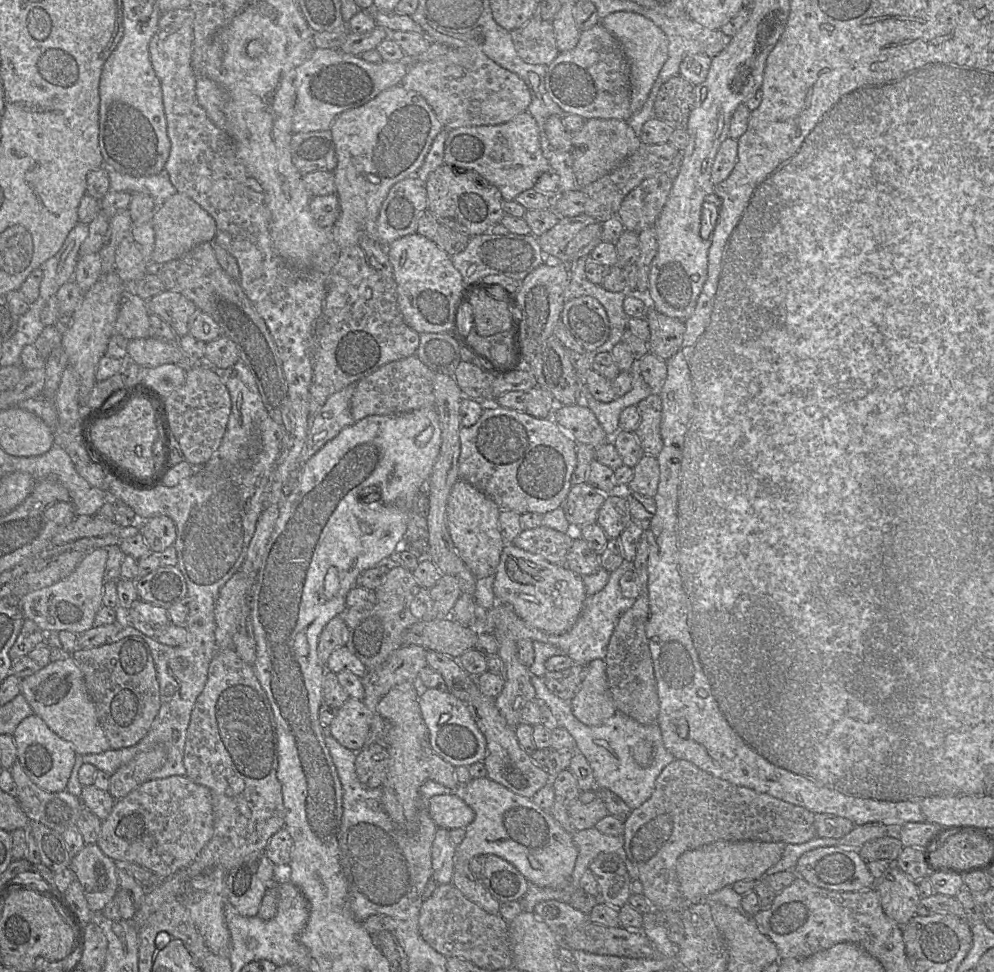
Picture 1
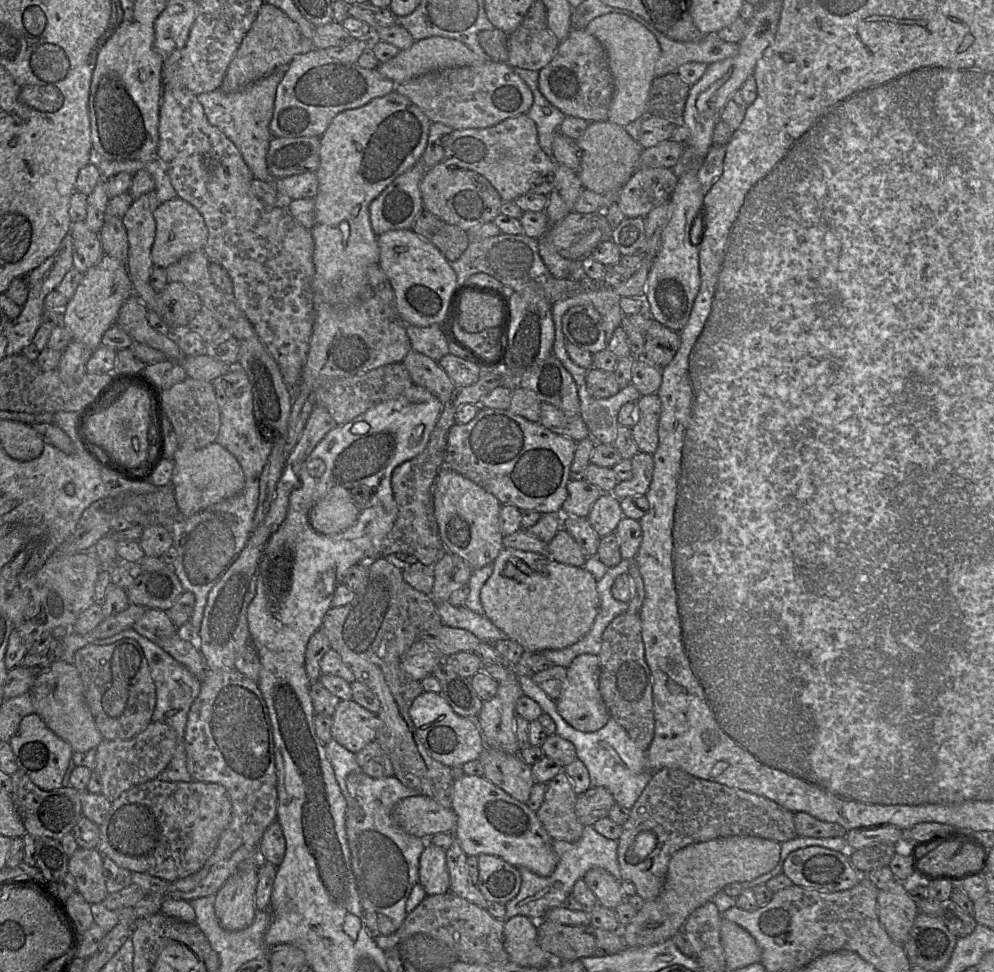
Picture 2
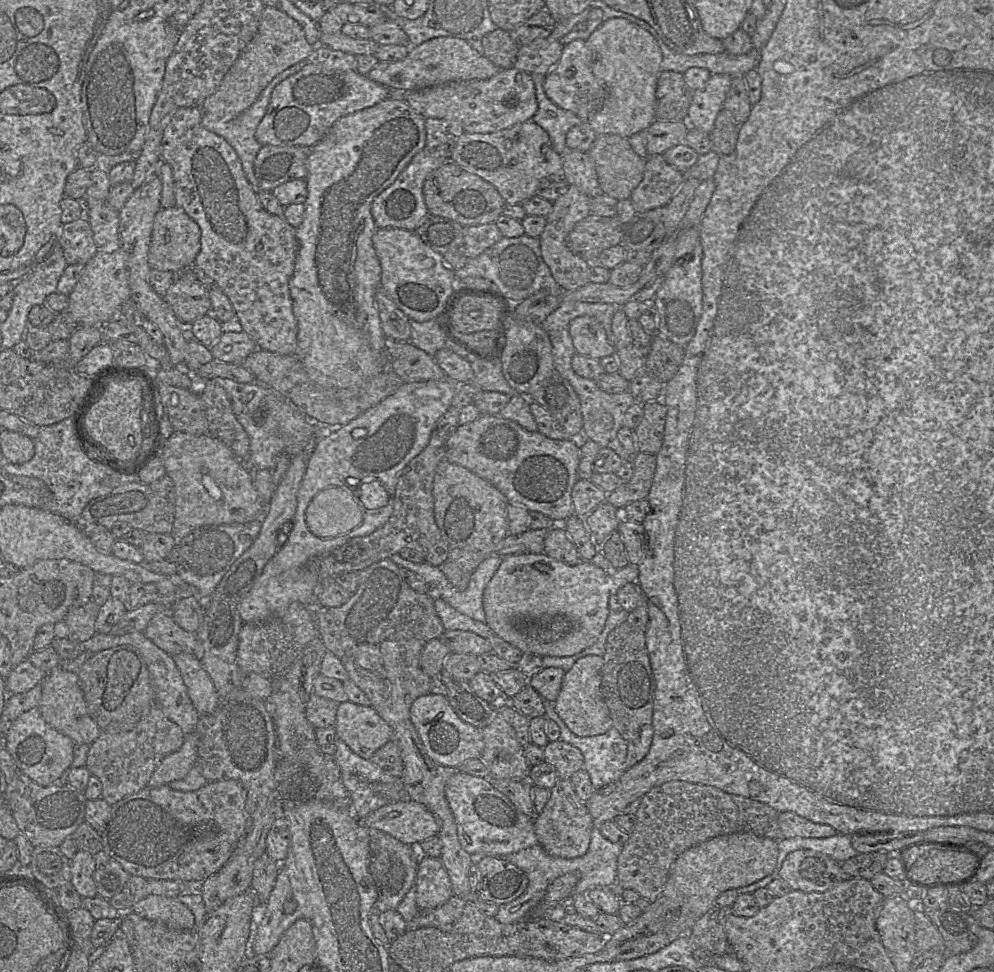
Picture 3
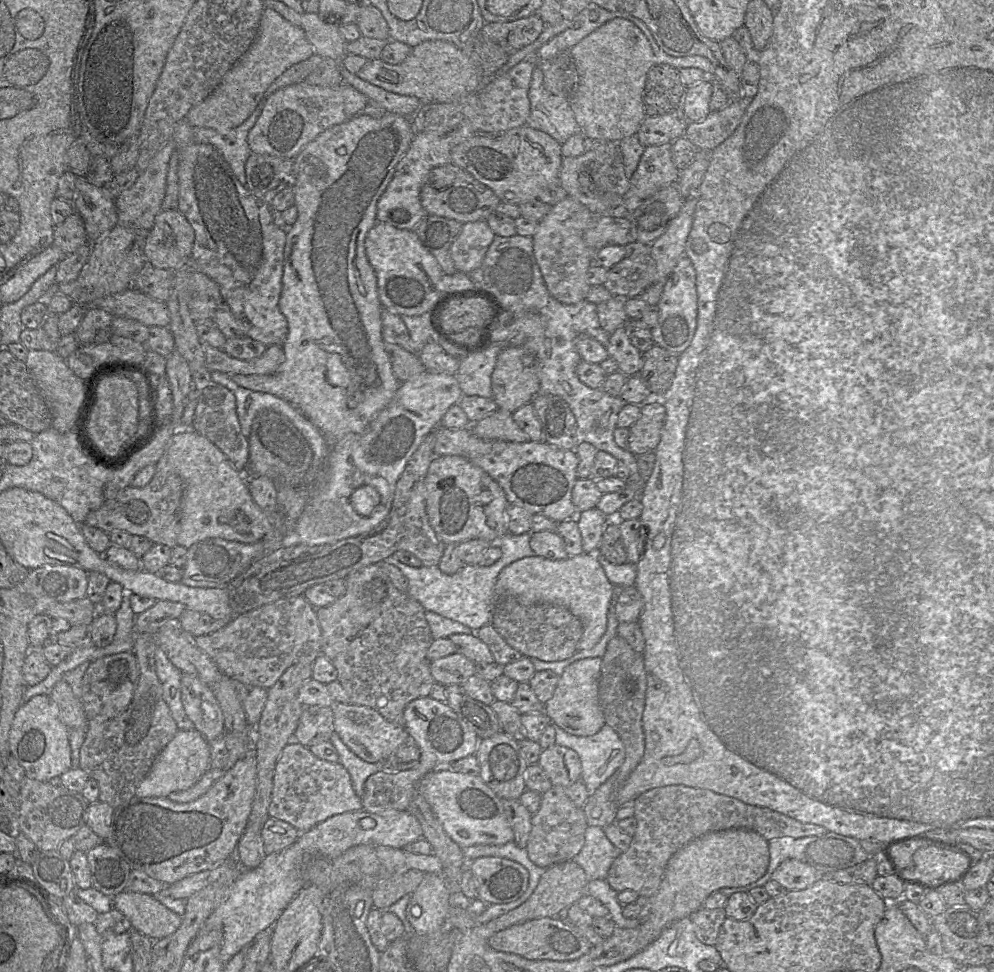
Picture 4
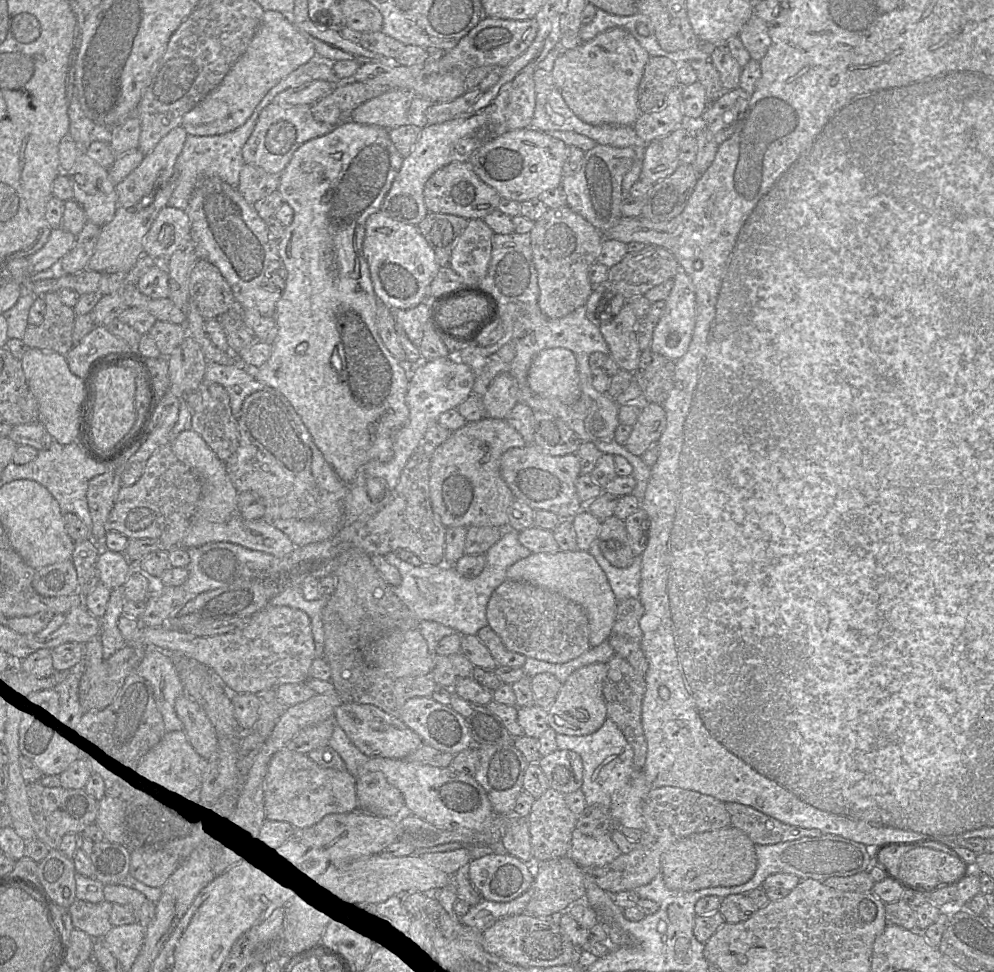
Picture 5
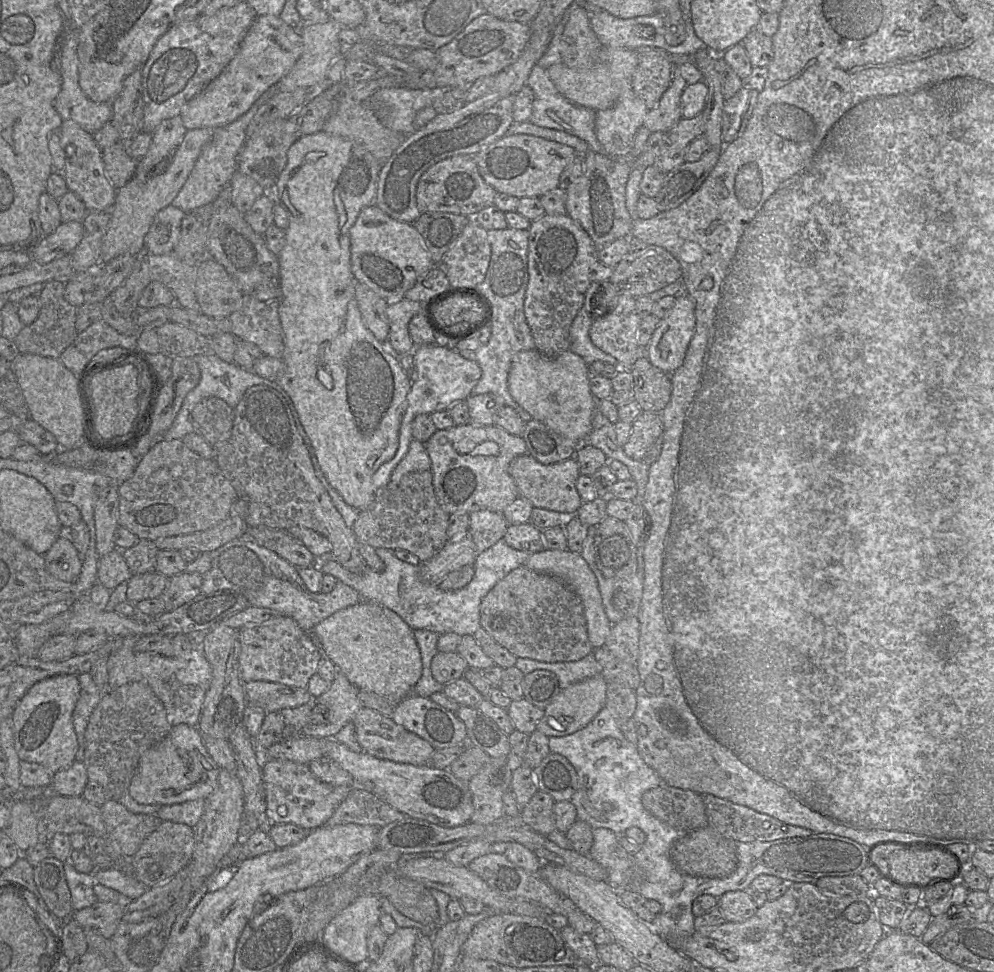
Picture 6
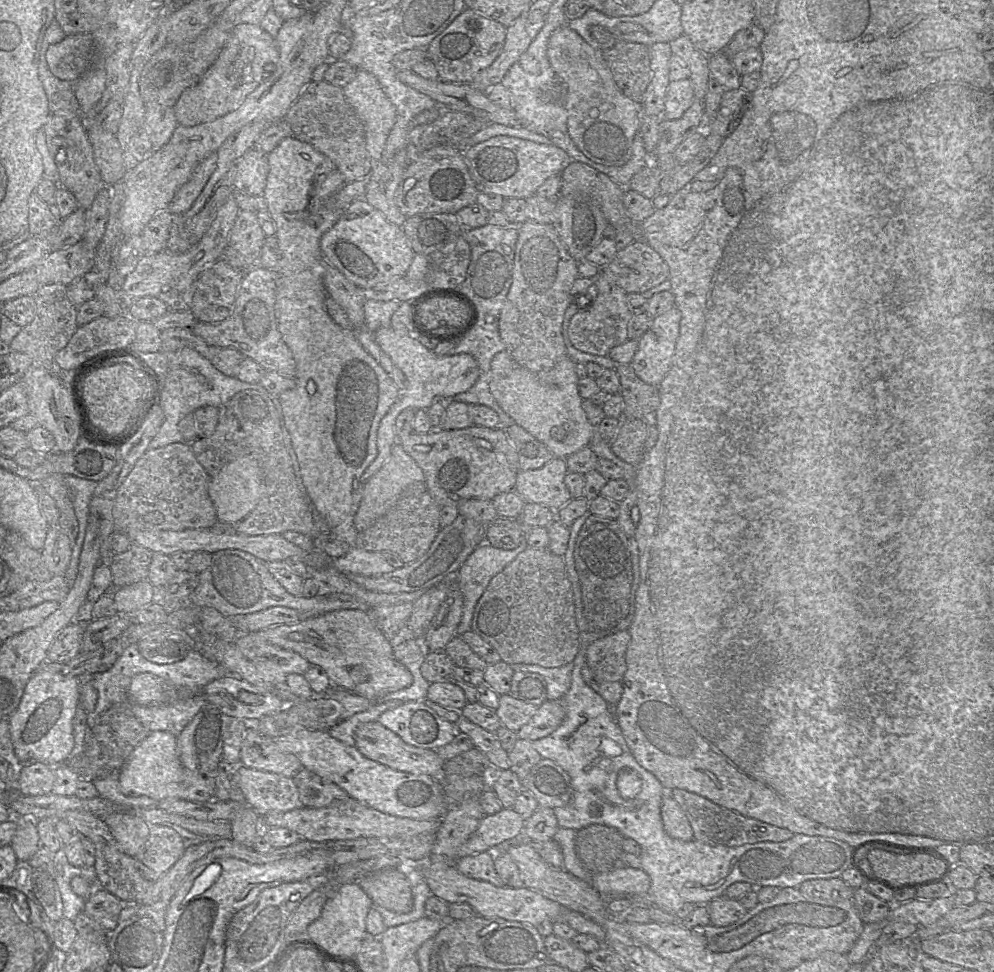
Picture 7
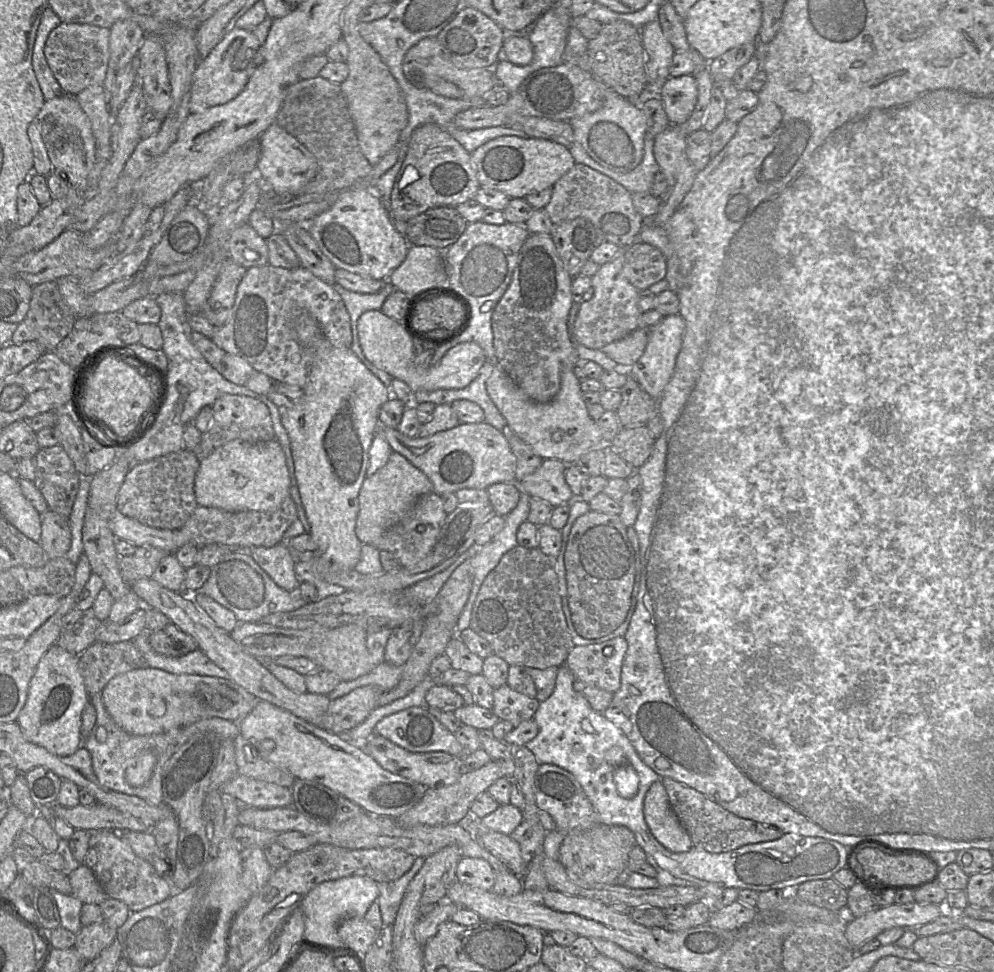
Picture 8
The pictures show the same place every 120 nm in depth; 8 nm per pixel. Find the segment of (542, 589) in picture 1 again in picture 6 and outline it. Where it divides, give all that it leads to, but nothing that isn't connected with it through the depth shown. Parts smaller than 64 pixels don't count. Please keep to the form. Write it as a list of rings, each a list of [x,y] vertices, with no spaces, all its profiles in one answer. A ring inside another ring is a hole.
[[[542,550],[531,554],[525,562],[525,566],[533,571],[551,574],[561,579],[579,596],[583,603],[587,621],[589,642],[594,649],[602,647],[611,632],[613,624],[605,613],[597,578],[581,554],[570,550]]]

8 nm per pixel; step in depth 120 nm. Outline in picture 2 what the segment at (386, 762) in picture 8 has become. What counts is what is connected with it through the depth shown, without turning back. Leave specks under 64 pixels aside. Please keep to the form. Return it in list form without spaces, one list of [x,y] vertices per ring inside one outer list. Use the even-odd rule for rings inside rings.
[[[341,700],[332,720],[332,737],[356,754],[376,740],[380,727],[378,713],[371,712],[354,700]]]

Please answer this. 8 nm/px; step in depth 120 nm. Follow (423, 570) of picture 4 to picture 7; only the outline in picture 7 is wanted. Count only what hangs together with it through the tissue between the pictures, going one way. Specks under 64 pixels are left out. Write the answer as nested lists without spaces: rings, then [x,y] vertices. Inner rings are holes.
[[[525,539],[512,550],[496,548],[485,542],[463,563],[456,575],[456,584],[463,595],[463,612],[457,627],[458,635],[472,630],[475,607],[492,578],[528,547]],[[356,546],[344,556],[332,560],[334,569],[341,573],[376,576],[397,569],[389,564],[382,552],[369,551]],[[414,603],[378,606],[370,610],[369,616],[394,647],[414,639],[415,635],[408,626]]]

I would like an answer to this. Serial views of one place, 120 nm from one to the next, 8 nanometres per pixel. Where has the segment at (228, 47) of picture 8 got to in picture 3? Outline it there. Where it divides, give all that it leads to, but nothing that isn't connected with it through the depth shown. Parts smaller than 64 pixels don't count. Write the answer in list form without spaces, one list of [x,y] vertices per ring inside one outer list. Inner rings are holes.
[[[265,6],[259,27],[238,59],[226,73],[220,86],[200,107],[221,121],[230,121],[246,111],[272,79],[287,68],[307,61],[314,47],[308,43],[303,27],[278,7]]]

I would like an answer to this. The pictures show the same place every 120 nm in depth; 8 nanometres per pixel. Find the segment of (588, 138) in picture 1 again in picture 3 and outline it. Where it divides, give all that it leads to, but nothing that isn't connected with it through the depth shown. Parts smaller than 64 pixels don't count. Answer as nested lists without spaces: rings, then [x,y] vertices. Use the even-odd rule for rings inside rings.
[[[614,134],[597,135],[588,154],[594,162],[602,193],[617,200],[629,199],[631,192],[643,177],[647,158],[637,155],[630,147],[627,138]]]

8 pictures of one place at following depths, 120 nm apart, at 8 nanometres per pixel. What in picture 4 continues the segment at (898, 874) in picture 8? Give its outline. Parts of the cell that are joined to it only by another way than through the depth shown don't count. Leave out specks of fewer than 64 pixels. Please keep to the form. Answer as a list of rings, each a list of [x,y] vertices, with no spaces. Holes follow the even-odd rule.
[[[929,845],[918,849],[904,875],[932,885],[960,877],[968,869],[971,858],[952,850],[953,848],[936,848]]]

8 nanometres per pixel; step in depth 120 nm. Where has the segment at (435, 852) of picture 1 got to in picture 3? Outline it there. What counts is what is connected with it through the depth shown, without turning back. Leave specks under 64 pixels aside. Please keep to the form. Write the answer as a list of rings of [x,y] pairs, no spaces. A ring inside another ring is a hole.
[[[423,855],[419,859],[414,887],[419,911],[436,908],[454,895],[440,857]]]

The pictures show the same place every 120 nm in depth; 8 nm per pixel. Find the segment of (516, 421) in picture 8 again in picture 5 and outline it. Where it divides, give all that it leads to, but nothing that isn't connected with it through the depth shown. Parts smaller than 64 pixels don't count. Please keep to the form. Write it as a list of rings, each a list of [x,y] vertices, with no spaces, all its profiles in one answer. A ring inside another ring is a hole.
[[[565,348],[541,350],[532,360],[527,383],[542,397],[575,403],[580,396],[580,378],[574,354]]]

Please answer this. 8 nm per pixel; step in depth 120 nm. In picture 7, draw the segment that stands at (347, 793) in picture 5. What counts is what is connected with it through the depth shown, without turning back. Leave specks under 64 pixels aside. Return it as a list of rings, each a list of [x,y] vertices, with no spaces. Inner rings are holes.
[[[239,765],[237,784],[245,798],[245,803],[260,815],[304,807],[293,778]]]

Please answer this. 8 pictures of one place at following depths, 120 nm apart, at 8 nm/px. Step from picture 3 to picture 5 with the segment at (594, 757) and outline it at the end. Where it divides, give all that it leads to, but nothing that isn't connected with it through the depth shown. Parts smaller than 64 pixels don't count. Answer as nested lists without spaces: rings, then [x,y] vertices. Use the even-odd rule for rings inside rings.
[[[609,718],[592,734],[571,736],[556,733],[558,749],[568,749],[579,754],[583,764],[581,791],[586,805],[601,804],[609,807],[612,825],[635,827],[645,831],[646,822],[642,815],[642,801],[652,789],[643,770],[636,769],[633,762],[633,749],[622,731]]]

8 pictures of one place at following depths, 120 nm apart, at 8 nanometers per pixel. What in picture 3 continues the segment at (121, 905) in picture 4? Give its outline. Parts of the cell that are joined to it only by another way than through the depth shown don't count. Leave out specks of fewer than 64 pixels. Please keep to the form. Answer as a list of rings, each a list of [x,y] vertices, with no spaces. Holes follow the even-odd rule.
[[[151,893],[135,903],[131,911],[151,921],[160,922],[178,930],[195,930],[192,911],[175,897]]]

